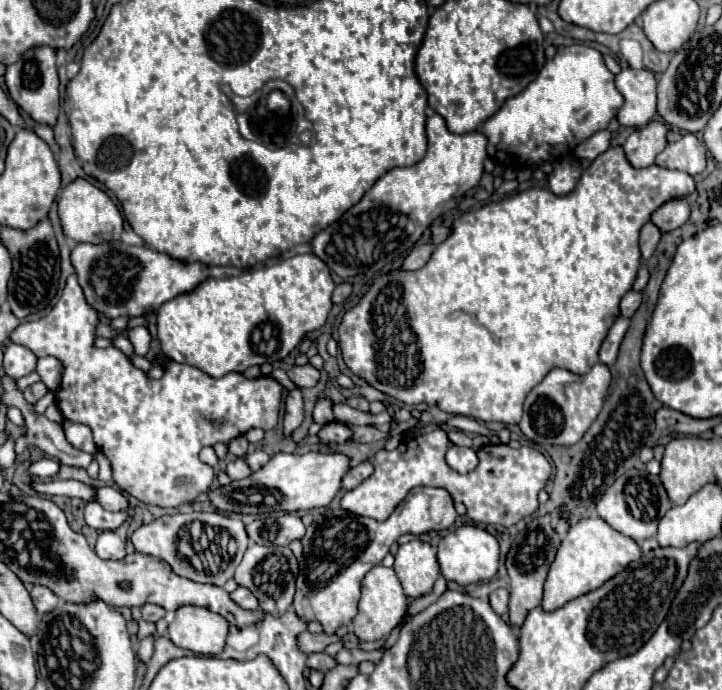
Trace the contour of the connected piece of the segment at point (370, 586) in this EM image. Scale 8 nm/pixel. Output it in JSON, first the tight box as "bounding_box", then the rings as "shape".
{"bounding_box":[352,565,408,641],"shape":[[[376,565],[362,579],[362,597],[358,603],[358,613],[352,619],[352,631],[360,641],[384,639],[398,625],[398,621],[404,617],[406,607],[408,607],[408,599],[402,591],[402,585],[400,585],[394,569],[388,569],[384,565]]]}

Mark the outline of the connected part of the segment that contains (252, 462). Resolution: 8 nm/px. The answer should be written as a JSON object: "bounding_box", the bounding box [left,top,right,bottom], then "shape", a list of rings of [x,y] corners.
{"bounding_box":[246,449,270,471],"shape":[[[256,449],[256,451],[252,451],[252,453],[248,453],[248,455],[246,455],[246,461],[248,461],[248,465],[250,465],[250,469],[252,469],[252,471],[260,469],[262,465],[266,465],[266,463],[268,463],[268,459],[270,459],[270,457],[266,457],[266,453],[264,453],[264,451],[260,451],[260,449]]]}

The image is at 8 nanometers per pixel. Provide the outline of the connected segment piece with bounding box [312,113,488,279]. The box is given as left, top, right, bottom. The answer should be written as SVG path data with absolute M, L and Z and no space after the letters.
M434 113L426 121L426 135L428 151L420 163L390 169L348 213L312 239L312 251L330 271L348 279L364 271L400 267L432 221L444 209L452 209L466 191L480 183L484 159L488 157L484 133L450 133L444 117Z

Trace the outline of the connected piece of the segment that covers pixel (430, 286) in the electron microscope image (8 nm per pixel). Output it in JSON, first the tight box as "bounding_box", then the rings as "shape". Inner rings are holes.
{"bounding_box":[338,147,694,423],"shape":[[[610,147],[608,151],[604,151],[590,163],[590,167],[582,173],[574,191],[568,195],[560,197],[560,195],[554,195],[550,189],[532,187],[532,189],[514,193],[499,201],[489,202],[488,205],[483,205],[475,211],[464,213],[462,217],[458,217],[454,221],[452,235],[434,249],[430,261],[422,269],[418,269],[418,271],[394,269],[386,275],[380,275],[372,283],[368,293],[360,299],[360,303],[356,307],[352,307],[350,311],[346,311],[346,315],[342,317],[342,323],[338,327],[338,335],[340,335],[338,345],[340,345],[342,359],[354,375],[360,375],[372,387],[380,389],[382,393],[398,399],[406,405],[426,403],[430,407],[438,407],[452,415],[466,415],[466,417],[474,417],[480,421],[518,423],[522,417],[522,403],[524,403],[526,395],[532,391],[532,387],[536,387],[546,377],[546,373],[550,369],[562,367],[576,375],[584,375],[584,373],[588,373],[588,369],[592,369],[592,365],[598,363],[598,349],[600,349],[608,329],[612,327],[614,319],[620,315],[620,299],[626,291],[632,289],[636,271],[640,267],[640,251],[638,251],[640,227],[650,221],[650,215],[660,205],[664,205],[666,201],[672,201],[672,199],[684,199],[692,191],[694,191],[694,179],[688,173],[676,171],[676,169],[664,169],[658,165],[636,169],[626,159],[622,147]],[[392,281],[396,281],[402,287],[400,299],[392,297],[392,291],[390,291]]]}

